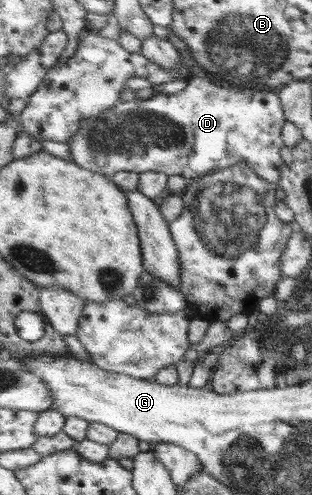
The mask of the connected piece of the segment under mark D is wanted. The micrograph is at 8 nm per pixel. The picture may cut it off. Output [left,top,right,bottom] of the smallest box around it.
[69,76,287,184]

